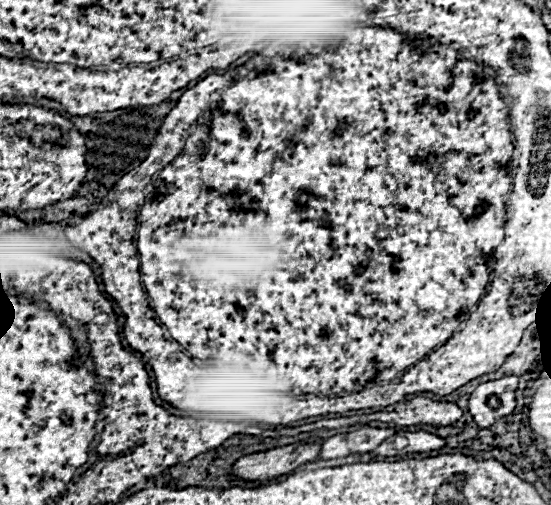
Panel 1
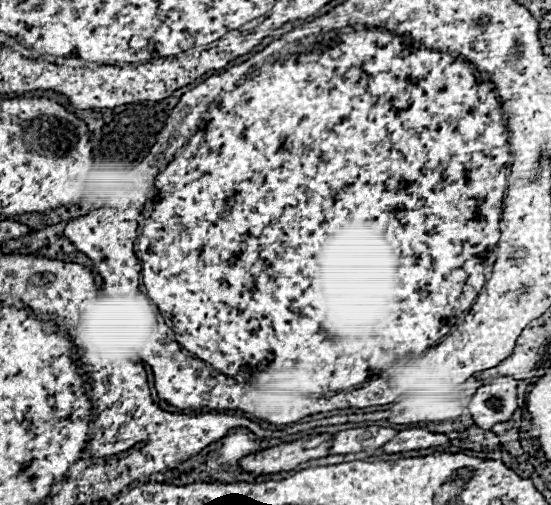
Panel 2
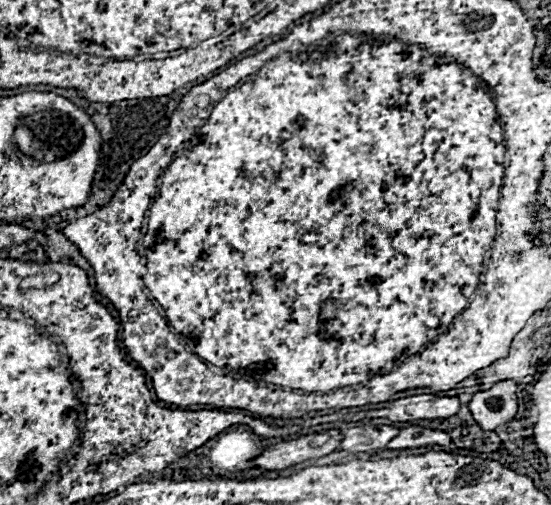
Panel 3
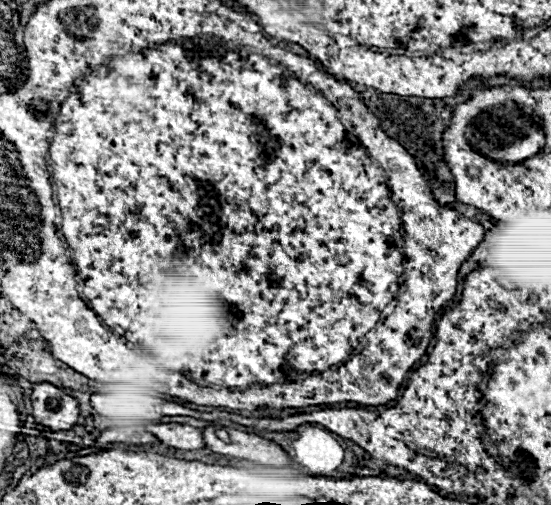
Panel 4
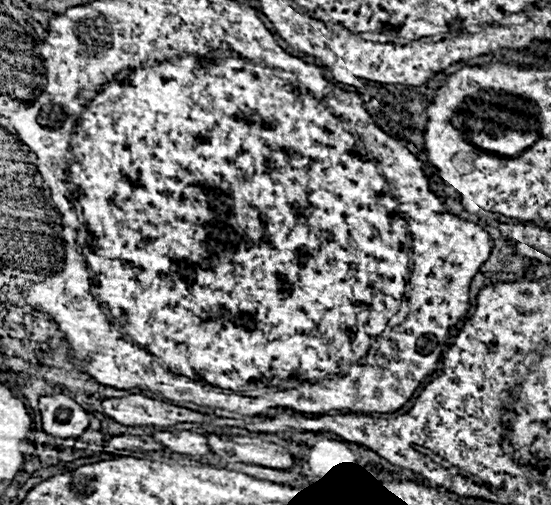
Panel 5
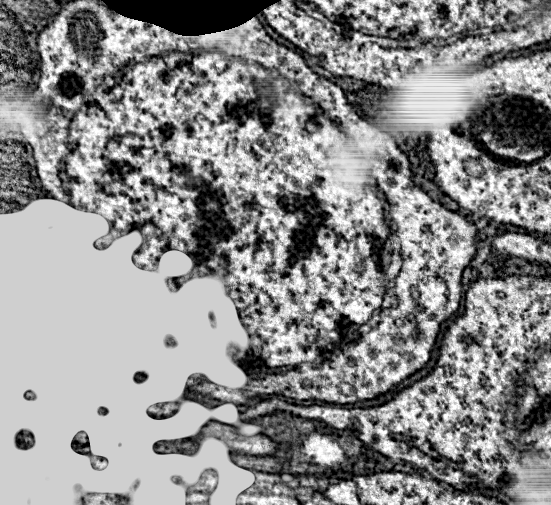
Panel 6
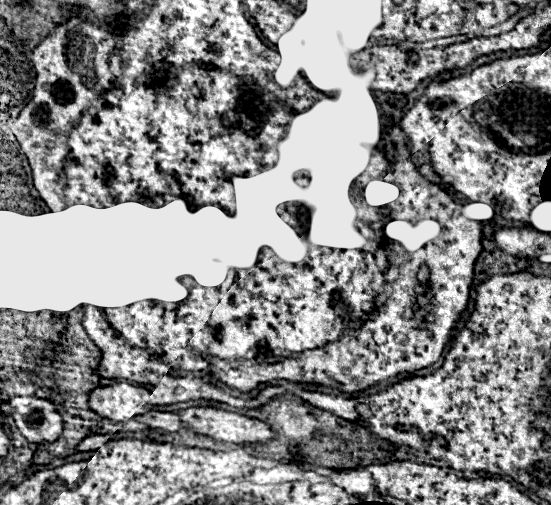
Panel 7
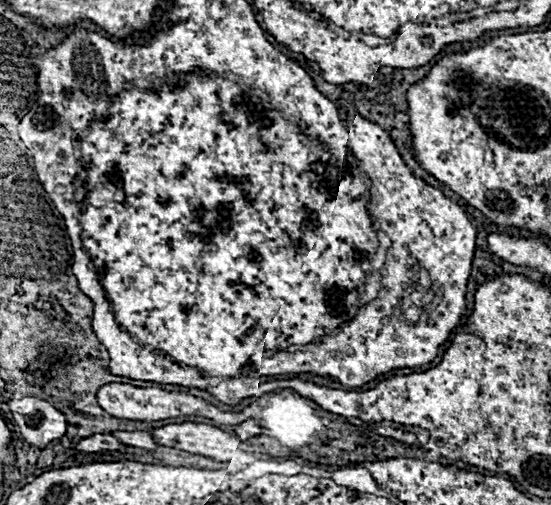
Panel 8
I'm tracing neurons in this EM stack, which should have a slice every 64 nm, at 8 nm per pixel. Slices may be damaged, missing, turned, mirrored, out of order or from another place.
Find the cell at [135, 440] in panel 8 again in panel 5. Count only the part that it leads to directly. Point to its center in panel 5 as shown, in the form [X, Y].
[186, 443]

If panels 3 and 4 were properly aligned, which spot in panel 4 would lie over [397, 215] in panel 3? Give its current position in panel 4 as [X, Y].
[153, 215]

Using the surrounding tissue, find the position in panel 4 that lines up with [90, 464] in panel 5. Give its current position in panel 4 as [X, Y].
[79, 455]

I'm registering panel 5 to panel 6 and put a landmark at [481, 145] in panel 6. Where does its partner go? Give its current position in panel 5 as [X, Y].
[470, 136]

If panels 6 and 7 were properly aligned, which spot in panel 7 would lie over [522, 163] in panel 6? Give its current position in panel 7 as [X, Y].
[531, 154]

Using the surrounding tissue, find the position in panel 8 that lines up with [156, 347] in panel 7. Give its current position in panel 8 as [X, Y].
[161, 348]

